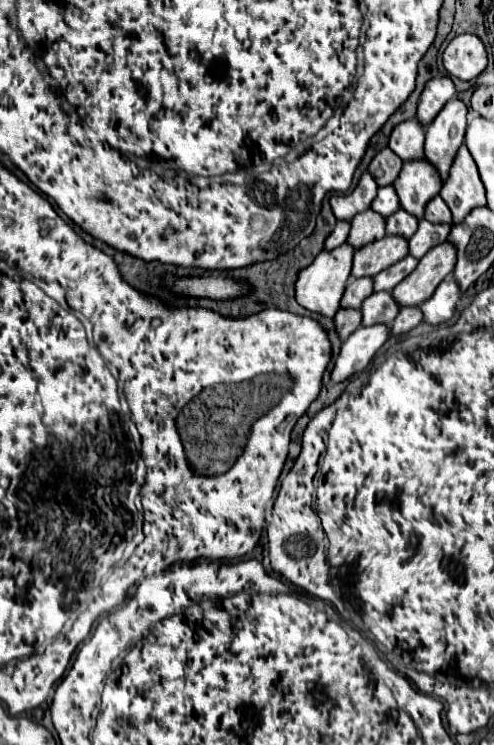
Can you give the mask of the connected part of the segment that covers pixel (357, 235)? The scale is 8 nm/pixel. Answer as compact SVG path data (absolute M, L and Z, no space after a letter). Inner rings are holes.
M372 209L358 213L350 223L352 223L352 229L350 229L348 243L354 249L386 235L386 217L380 217L380 213L372 213Z

